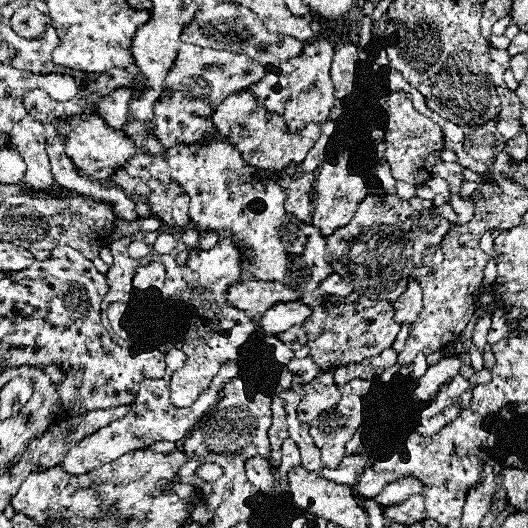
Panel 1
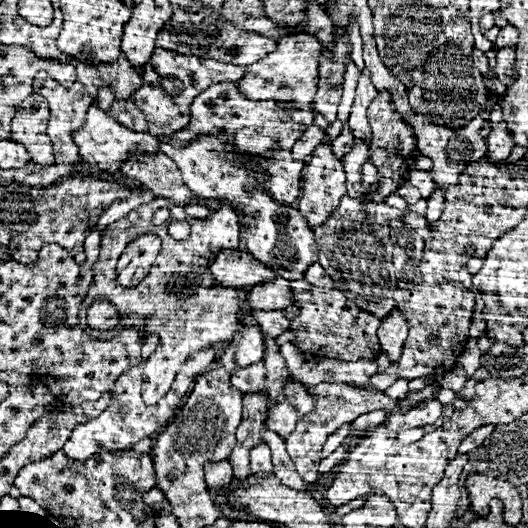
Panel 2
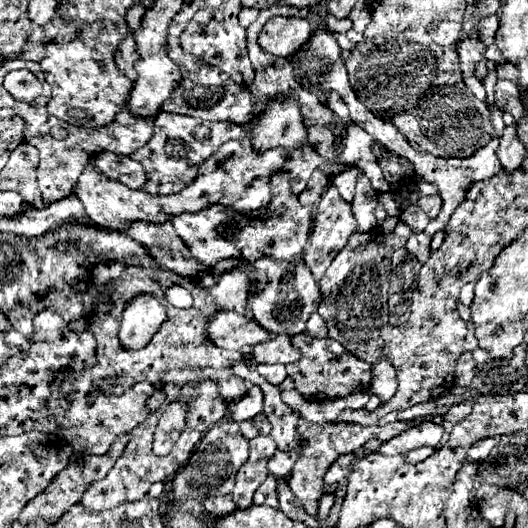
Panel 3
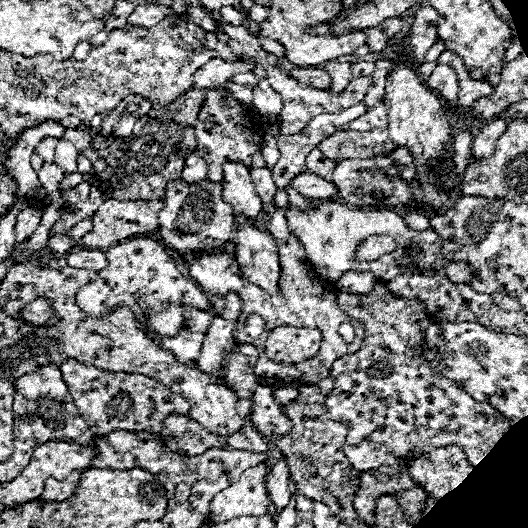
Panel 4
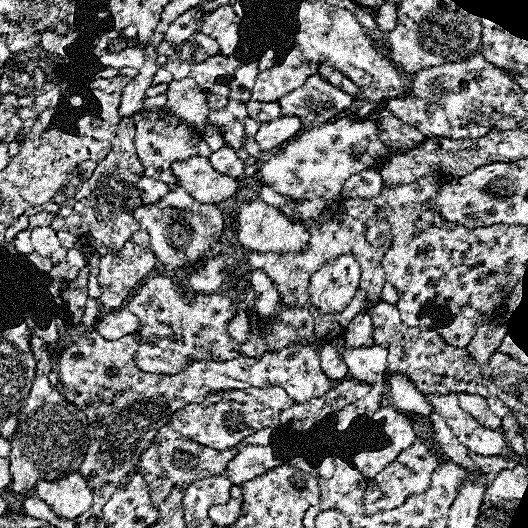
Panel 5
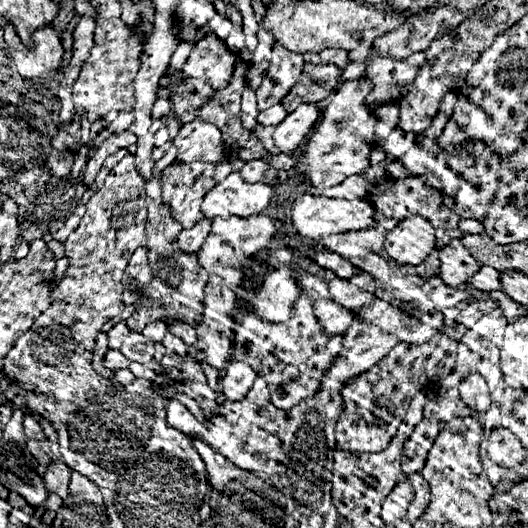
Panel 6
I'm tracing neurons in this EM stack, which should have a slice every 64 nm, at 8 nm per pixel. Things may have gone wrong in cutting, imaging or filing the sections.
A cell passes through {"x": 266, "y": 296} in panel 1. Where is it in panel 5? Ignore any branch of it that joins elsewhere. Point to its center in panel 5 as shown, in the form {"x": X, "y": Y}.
{"x": 262, "y": 227}

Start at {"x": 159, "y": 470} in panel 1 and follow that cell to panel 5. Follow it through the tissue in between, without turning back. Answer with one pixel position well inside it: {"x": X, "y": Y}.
{"x": 463, "y": 99}

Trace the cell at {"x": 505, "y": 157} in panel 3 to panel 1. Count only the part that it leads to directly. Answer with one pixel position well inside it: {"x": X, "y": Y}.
{"x": 517, "y": 149}

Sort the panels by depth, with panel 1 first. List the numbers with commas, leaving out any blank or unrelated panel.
1, 2, 3, 4, 5, 6

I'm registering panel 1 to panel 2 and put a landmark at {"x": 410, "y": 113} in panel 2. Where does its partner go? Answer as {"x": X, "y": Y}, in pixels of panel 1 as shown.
{"x": 427, "y": 117}

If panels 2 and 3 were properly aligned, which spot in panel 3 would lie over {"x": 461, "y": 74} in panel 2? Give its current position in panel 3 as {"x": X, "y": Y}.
{"x": 461, "y": 106}

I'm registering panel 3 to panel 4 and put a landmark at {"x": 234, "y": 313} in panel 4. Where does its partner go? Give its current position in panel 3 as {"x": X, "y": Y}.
{"x": 199, "y": 287}

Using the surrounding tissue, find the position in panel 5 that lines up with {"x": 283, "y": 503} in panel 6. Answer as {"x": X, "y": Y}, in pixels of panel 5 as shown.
{"x": 89, "y": 448}

